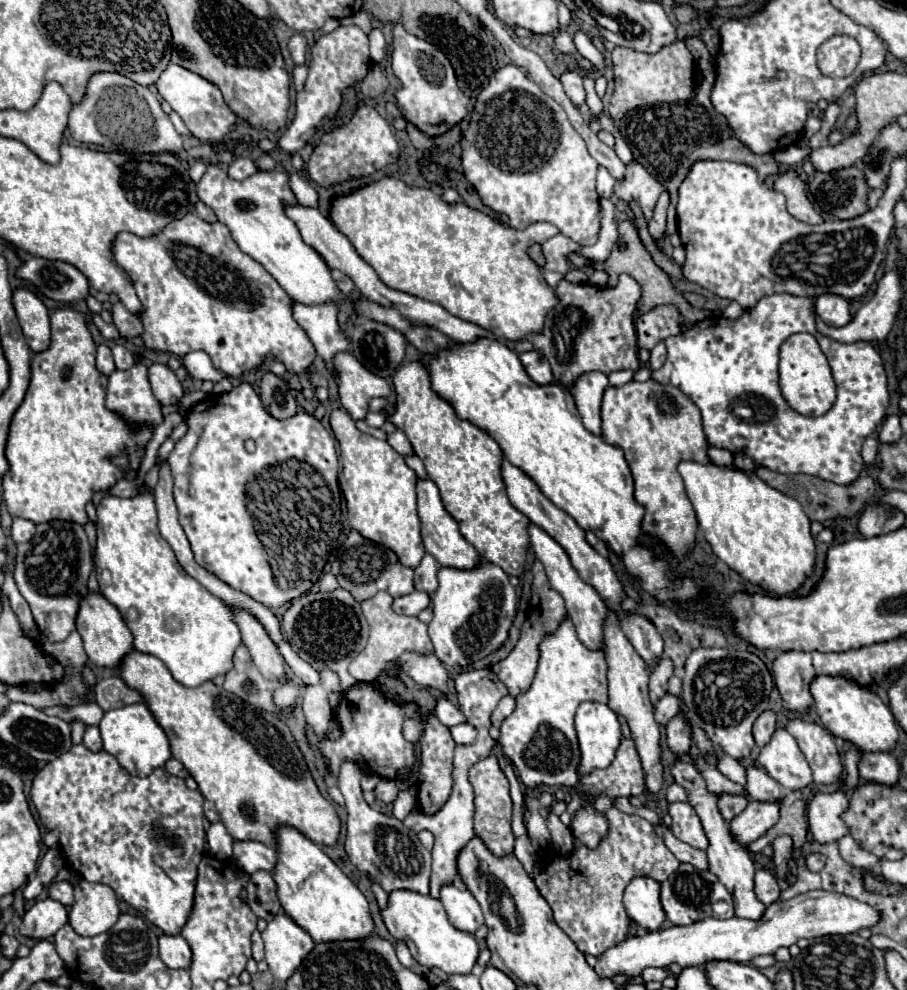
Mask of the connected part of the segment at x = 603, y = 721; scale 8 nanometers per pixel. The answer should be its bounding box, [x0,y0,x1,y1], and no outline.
[576,702,622,774]

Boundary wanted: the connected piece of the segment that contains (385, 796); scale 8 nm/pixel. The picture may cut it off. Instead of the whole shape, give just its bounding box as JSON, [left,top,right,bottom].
[374,782,398,804]

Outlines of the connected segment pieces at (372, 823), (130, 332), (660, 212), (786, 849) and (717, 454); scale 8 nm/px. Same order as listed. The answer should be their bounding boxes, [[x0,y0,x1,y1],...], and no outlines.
[[338,762,430,894],[112,302,142,338],[648,190,670,240],[772,834,792,878],[710,446,734,468]]

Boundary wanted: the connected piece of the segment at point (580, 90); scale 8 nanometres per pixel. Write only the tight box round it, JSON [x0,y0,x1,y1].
[560,68,586,108]

